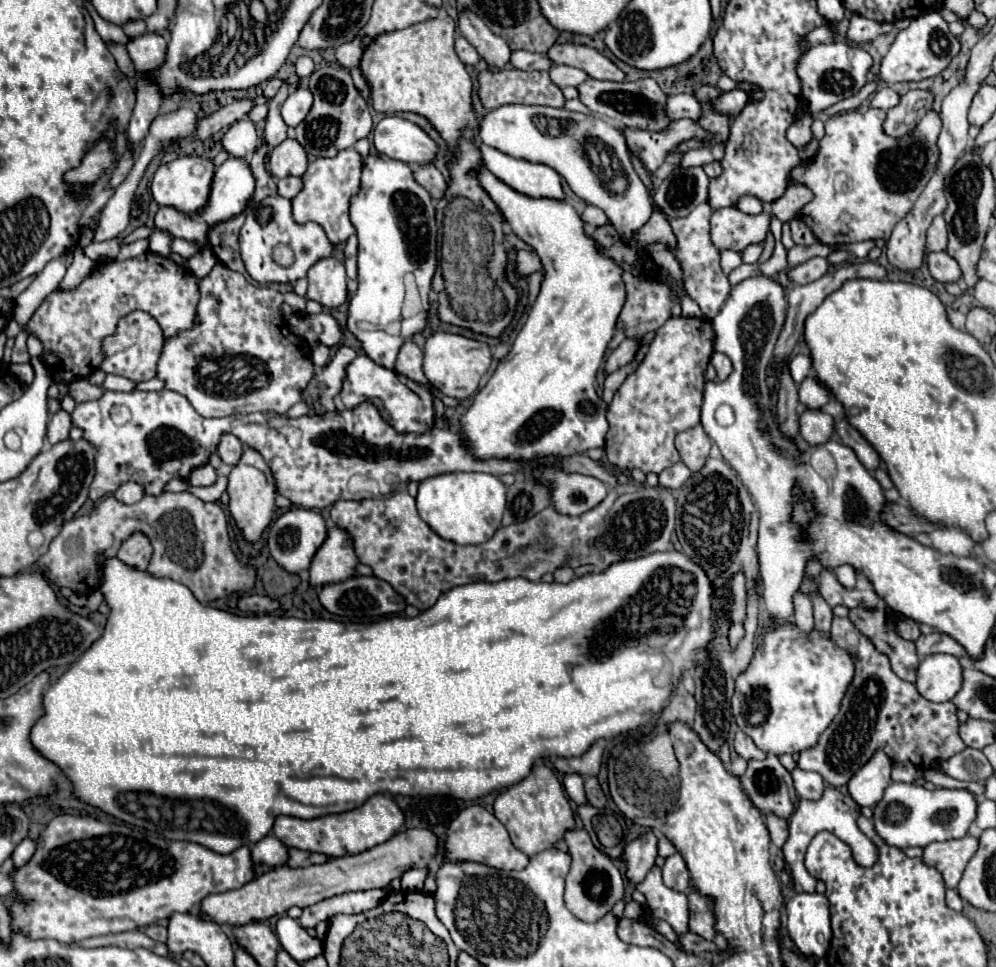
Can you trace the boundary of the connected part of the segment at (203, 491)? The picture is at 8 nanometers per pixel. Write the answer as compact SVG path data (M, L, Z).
M220 474L218 480L216 480L216 484L206 486L206 488L194 488L194 486L190 486L190 492L194 496L198 496L200 500L204 500L204 502L216 502L220 498L220 494L226 491L226 484L228 484L228 478L224 474Z

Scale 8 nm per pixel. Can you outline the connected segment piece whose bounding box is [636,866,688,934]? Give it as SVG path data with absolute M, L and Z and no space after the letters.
M652 866L636 890L646 896L646 908L654 918L666 920L676 934L688 932L688 898L662 882L662 870L658 866Z

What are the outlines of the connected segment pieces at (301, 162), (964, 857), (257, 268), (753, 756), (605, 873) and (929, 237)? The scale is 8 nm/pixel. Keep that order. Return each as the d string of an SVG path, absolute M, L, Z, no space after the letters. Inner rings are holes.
M286 138L278 144L268 160L268 170L274 178L288 178L288 176L302 176L308 168L308 158L304 148L300 148L298 140Z
M970 834L960 840L932 842L924 848L922 862L926 866L934 866L942 874L946 888L956 888L964 872L964 864L968 864L976 852L976 844L978 840Z
M268 196L264 198L258 208L248 210L246 214L246 222L240 228L240 256L244 260L246 272L260 284L268 284L268 282L278 282L278 284L294 284L298 278L306 278L306 272L312 264L316 264L322 258L328 258L332 254L334 244L326 238L326 232L320 224L316 222L306 222L306 224L298 224L292 218L292 206L290 200L282 198L282 196ZM260 208L270 208L270 218L268 222L260 222L256 218L256 212ZM278 244L286 244L292 248L294 252L294 262L290 266L280 266L272 260L272 250Z
M738 730L734 736L734 750L744 760L764 760L764 756L766 756L760 748L756 748L754 740L750 736L746 736L742 730Z
M584 828L566 832L564 840L566 840L566 844L570 848L570 856L572 856L572 868L566 876L566 894L564 894L566 906L576 918L580 918L584 922L596 922L602 916L606 916L616 902L620 902L624 898L622 874L612 864L612 860L608 856L604 856L604 852L600 852L592 844L592 840L590 840L588 832L584 832Z
M936 216L928 228L928 234L926 234L926 250L930 252L940 252L946 248L946 224L944 224L944 218L942 216Z

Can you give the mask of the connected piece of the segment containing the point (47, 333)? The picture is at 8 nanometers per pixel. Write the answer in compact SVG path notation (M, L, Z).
M146 252L124 262L106 262L102 272L92 270L84 282L72 292L54 290L34 312L28 322L28 332L36 334L44 344L42 360L50 364L54 380L72 382L86 378L100 368L104 356L100 344L104 336L116 330L120 316L134 310L144 310L156 318L164 336L174 336L184 328L192 328L196 318L196 276L178 266L170 258Z

